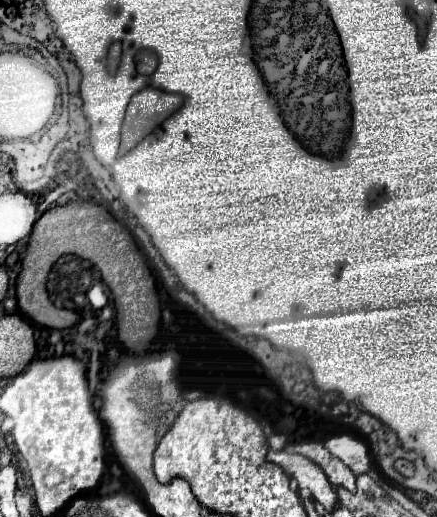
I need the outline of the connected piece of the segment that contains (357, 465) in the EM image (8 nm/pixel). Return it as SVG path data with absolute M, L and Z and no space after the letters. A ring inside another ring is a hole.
M339 434L339 436L331 436L325 440L325 448L339 460L343 460L345 466L349 466L349 470L359 476L363 472L369 470L371 466L371 456L367 450L367 444L355 436L349 434Z

